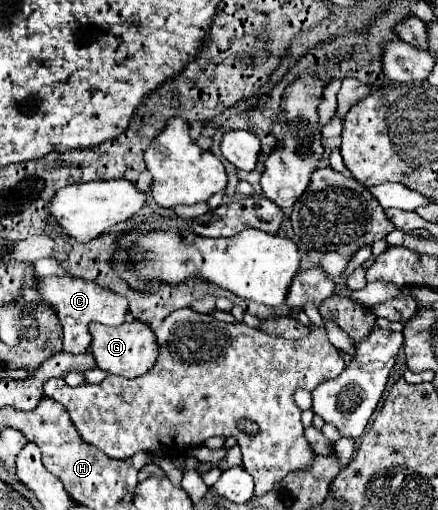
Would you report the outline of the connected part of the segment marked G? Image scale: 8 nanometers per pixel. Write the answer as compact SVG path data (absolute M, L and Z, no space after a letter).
M133 321L133 323L123 323L119 327L91 323L89 331L91 331L89 351L95 357L95 365L99 365L99 369L103 369L111 375L121 375L121 377L133 379L133 377L139 377L139 375L151 371L151 367L155 365L157 343L155 343L153 331L145 323Z

